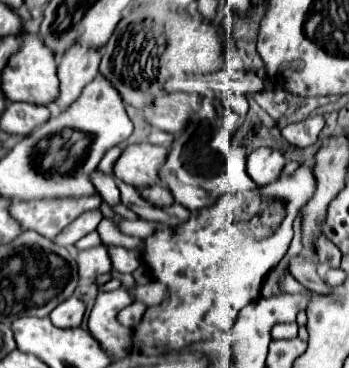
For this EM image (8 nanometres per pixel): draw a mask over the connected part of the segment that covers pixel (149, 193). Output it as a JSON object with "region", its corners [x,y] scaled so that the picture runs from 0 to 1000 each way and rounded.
{"region":[[[441,500],[441,505],[418,505],[395,516],[407,538],[418,538],[424,549],[436,549],[441,560],[481,560],[499,554],[493,549],[493,527],[481,527],[481,511],[464,500]]]}

